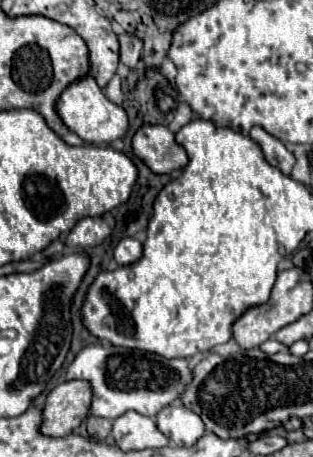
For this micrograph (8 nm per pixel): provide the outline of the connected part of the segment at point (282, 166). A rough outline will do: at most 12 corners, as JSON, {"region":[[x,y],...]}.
{"region":[[262,127],[250,137],[262,147],[270,165],[290,175],[294,155]]}

